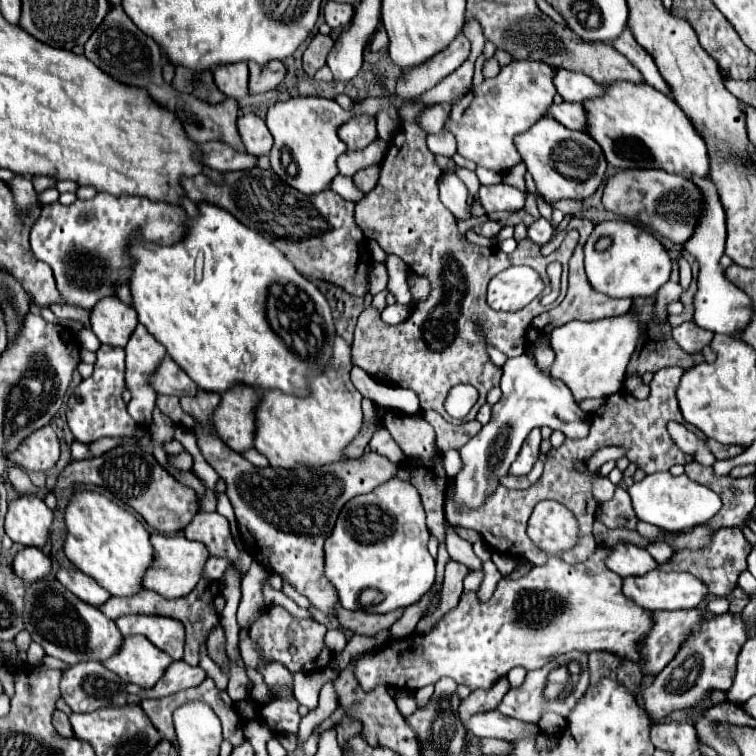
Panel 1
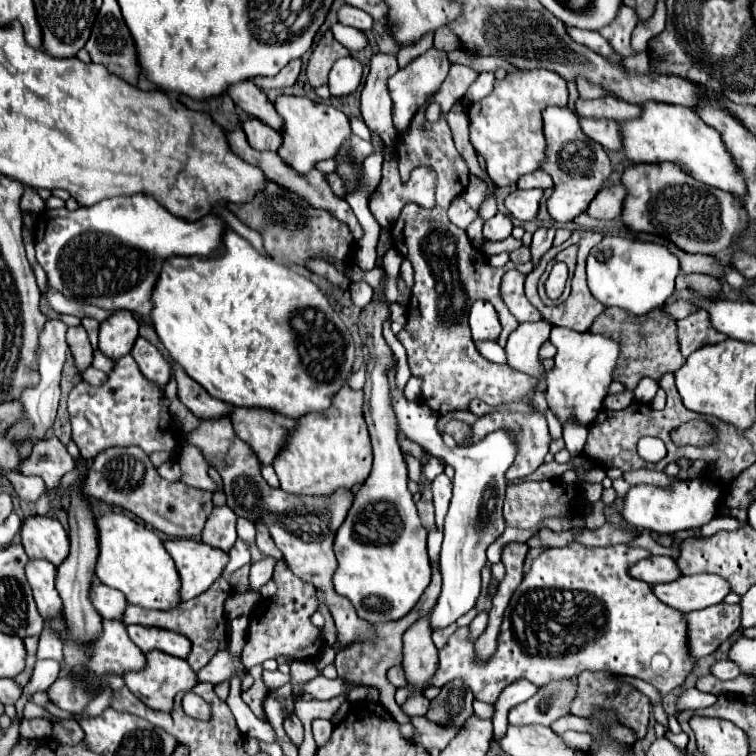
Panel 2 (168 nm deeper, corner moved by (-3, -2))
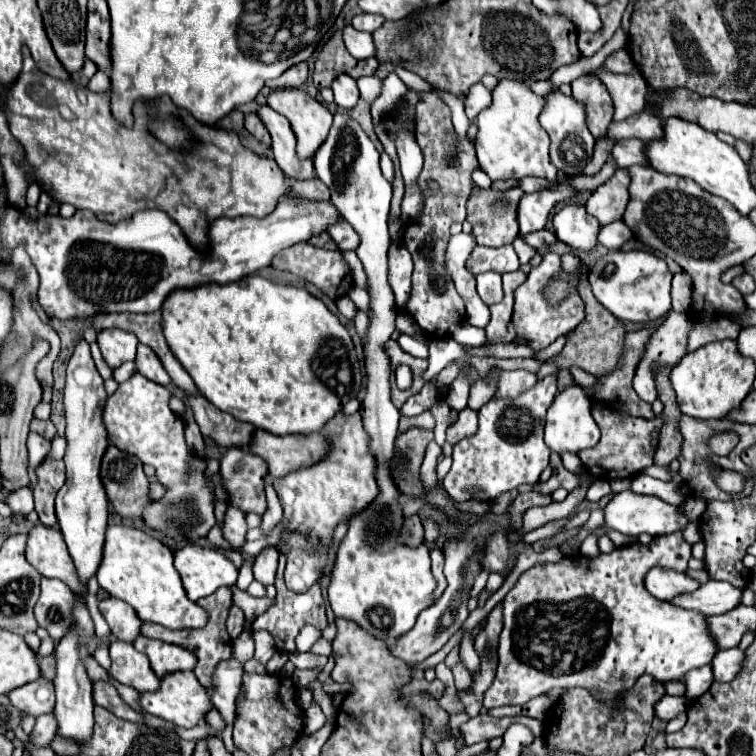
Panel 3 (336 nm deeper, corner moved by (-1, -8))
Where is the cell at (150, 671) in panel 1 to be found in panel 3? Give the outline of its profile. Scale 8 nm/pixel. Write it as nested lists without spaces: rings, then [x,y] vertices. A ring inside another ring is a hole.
[[[173,672],[169,676],[161,678],[159,692],[141,694],[141,706],[149,714],[159,716],[159,718],[163,718],[167,722],[173,722],[175,726],[181,726],[181,728],[193,728],[193,726],[197,726],[199,722],[203,722],[205,714],[213,708],[209,692],[199,684],[199,680],[195,678],[193,672]]]

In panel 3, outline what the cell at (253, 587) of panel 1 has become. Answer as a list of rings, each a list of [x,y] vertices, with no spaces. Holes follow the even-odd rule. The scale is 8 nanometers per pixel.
[[[267,546],[257,558],[253,566],[253,576],[263,582],[263,584],[273,584],[275,572],[277,572],[277,558],[279,558],[279,548]]]

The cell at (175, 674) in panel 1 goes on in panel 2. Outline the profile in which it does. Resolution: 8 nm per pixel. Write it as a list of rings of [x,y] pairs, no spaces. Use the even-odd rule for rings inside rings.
[[[223,650],[221,654],[215,654],[211,658],[211,662],[201,672],[197,672],[197,678],[201,682],[217,684],[217,682],[223,682],[223,680],[231,680],[231,676],[233,676],[235,670],[239,670],[239,676],[243,678],[245,668],[241,666],[241,662],[239,660],[233,660],[229,656],[229,650]]]

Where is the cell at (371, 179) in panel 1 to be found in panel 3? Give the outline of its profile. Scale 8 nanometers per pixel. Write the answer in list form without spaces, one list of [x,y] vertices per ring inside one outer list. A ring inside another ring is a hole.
[[[313,178],[307,182],[291,182],[291,192],[295,196],[309,198],[309,200],[327,200],[329,198],[329,192],[319,178]]]

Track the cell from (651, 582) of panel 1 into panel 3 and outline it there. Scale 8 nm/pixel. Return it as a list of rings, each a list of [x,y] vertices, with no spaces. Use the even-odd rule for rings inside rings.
[[[709,580],[707,584],[701,584],[699,590],[691,594],[677,596],[673,604],[687,608],[687,610],[699,610],[705,616],[715,616],[715,614],[725,614],[733,610],[735,606],[741,604],[743,592],[727,582],[717,582]]]

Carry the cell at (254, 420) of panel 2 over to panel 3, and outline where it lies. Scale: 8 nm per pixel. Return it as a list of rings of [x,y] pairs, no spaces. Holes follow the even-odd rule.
[[[257,430],[251,452],[267,462],[273,478],[285,478],[289,472],[319,462],[329,452],[329,440],[321,432],[311,436],[271,436]]]

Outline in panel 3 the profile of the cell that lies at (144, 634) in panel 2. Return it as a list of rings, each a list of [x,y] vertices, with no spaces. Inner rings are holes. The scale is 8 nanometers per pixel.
[[[139,636],[133,644],[139,652],[147,654],[153,672],[163,678],[167,674],[179,672],[179,670],[193,670],[197,660],[191,652],[187,652],[185,648],[179,648],[175,644],[167,644],[167,642],[159,642],[147,636]]]

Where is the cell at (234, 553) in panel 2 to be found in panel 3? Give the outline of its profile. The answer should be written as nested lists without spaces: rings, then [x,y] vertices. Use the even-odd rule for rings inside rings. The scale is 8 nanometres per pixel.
[[[339,412],[335,420],[329,420],[327,428],[323,428],[323,434],[329,438],[331,450],[321,462],[311,468],[291,472],[289,476],[277,478],[273,482],[283,506],[283,518],[269,534],[261,532],[261,528],[249,530],[247,544],[243,546],[247,554],[257,556],[263,548],[277,544],[283,538],[285,528],[287,532],[299,532],[309,544],[331,544],[337,524],[349,522],[377,498],[377,462],[369,450],[369,434],[363,428],[361,414],[355,412],[351,416],[345,416],[343,412]]]

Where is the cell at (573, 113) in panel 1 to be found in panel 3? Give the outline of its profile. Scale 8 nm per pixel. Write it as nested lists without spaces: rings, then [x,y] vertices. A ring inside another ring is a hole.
[[[617,140],[611,154],[619,168],[629,168],[635,164],[649,166],[649,158],[645,150],[647,150],[647,144],[643,140]]]

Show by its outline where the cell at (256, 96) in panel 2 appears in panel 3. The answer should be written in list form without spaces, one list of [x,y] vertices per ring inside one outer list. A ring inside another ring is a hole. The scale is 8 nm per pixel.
[[[259,106],[257,108],[261,120],[265,120],[267,130],[273,138],[273,154],[275,154],[275,162],[277,166],[295,180],[311,180],[315,176],[313,172],[313,160],[311,158],[299,158],[295,152],[295,132],[291,130],[291,124],[285,116],[277,114],[273,108]]]

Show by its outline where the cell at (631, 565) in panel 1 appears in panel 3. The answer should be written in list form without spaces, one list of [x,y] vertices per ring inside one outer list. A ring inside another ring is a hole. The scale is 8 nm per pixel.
[[[653,568],[647,578],[645,578],[645,588],[663,602],[671,602],[679,594],[689,594],[695,592],[701,584],[687,574],[675,572],[675,570],[665,570],[665,568]]]

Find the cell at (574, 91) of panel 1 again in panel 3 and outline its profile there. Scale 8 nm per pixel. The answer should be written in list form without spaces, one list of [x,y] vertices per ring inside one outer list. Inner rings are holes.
[[[641,112],[623,122],[611,122],[607,136],[615,140],[627,140],[627,138],[639,138],[643,142],[663,140],[663,124],[659,116],[651,112]]]

